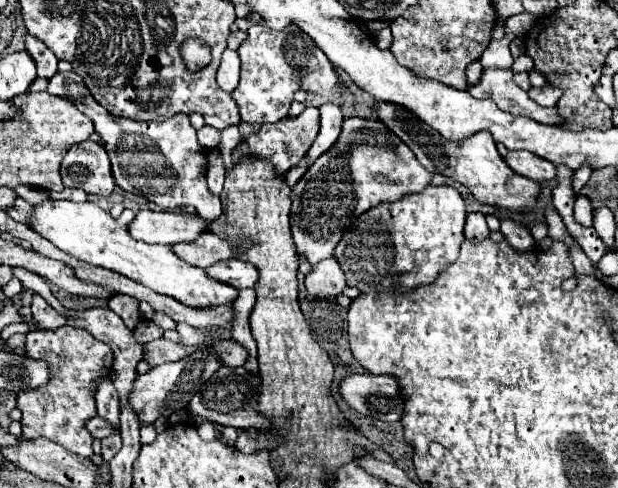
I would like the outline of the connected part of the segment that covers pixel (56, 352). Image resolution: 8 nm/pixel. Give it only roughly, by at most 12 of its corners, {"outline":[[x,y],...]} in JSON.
{"outline":[[85,329],[27,333],[47,385],[17,395],[23,439],[91,459],[85,421],[111,347]]}

